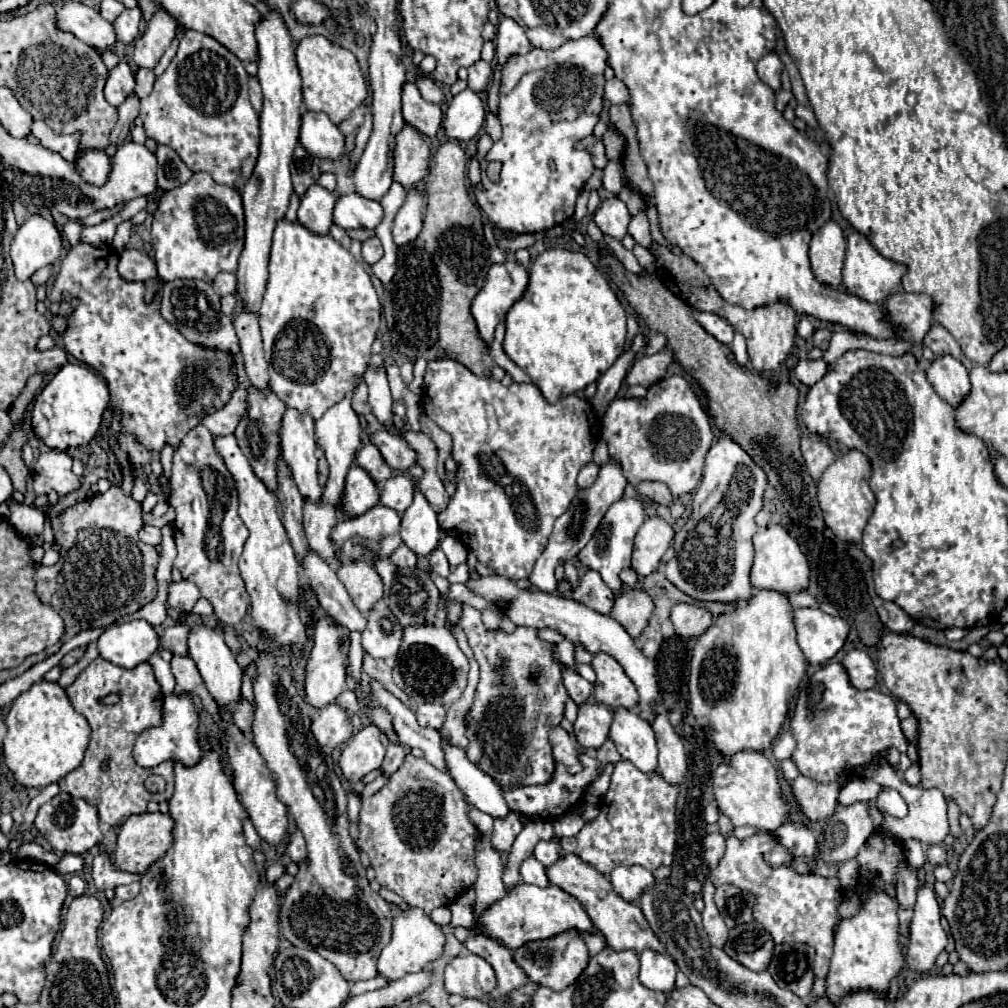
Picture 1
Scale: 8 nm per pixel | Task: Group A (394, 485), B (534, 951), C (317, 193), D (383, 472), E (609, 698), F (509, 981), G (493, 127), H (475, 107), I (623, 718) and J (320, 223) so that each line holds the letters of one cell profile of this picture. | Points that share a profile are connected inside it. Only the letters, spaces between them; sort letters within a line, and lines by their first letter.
A
B
C J
D
E
F
G
H
I

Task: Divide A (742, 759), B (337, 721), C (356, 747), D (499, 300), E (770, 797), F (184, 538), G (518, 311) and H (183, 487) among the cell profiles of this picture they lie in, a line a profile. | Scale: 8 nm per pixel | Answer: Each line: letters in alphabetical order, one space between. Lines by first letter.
A E
B
C
D
F H
G

